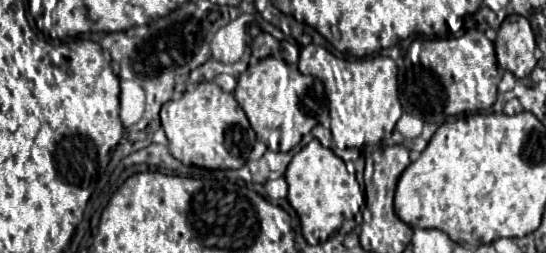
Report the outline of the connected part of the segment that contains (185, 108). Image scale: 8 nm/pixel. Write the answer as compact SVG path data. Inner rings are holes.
M200 82L184 92L180 100L170 100L160 110L162 128L168 136L168 148L182 164L194 164L210 170L240 168L256 142L256 134L236 102L234 94L224 92L214 82Z

